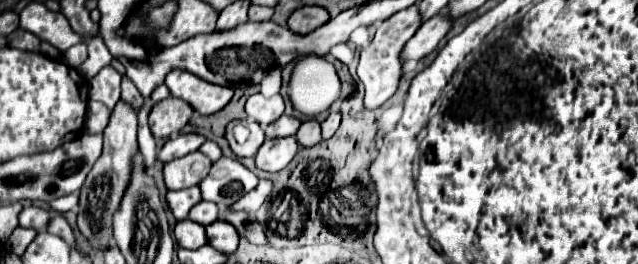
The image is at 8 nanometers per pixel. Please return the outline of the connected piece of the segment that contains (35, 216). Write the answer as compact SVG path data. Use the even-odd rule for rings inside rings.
M25 206L23 212L19 214L19 226L23 228L33 228L33 230L45 230L51 220L51 214L45 208L39 206Z

